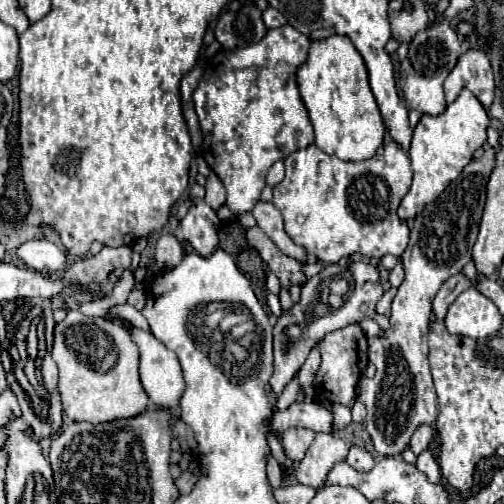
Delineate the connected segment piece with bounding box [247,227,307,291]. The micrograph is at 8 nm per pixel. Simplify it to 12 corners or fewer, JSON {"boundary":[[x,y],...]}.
{"boundary":[[261,227],[247,229],[283,289],[305,283],[303,263],[285,255]]}

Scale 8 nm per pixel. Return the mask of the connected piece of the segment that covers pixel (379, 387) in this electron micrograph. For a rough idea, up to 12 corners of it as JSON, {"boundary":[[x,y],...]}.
{"boundary":[[497,149],[411,225],[357,399],[381,457],[439,415],[431,301],[471,261]]}

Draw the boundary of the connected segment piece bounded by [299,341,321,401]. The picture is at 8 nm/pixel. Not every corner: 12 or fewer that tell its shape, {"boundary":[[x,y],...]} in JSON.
{"boundary":[[315,343],[299,371],[299,387],[305,401],[315,401],[313,379],[321,363],[319,343]]}

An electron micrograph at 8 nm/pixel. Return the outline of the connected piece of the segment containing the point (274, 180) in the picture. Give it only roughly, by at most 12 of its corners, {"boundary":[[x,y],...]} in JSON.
{"boundary":[[283,161],[273,163],[267,175],[267,183],[275,187],[283,175]]}

